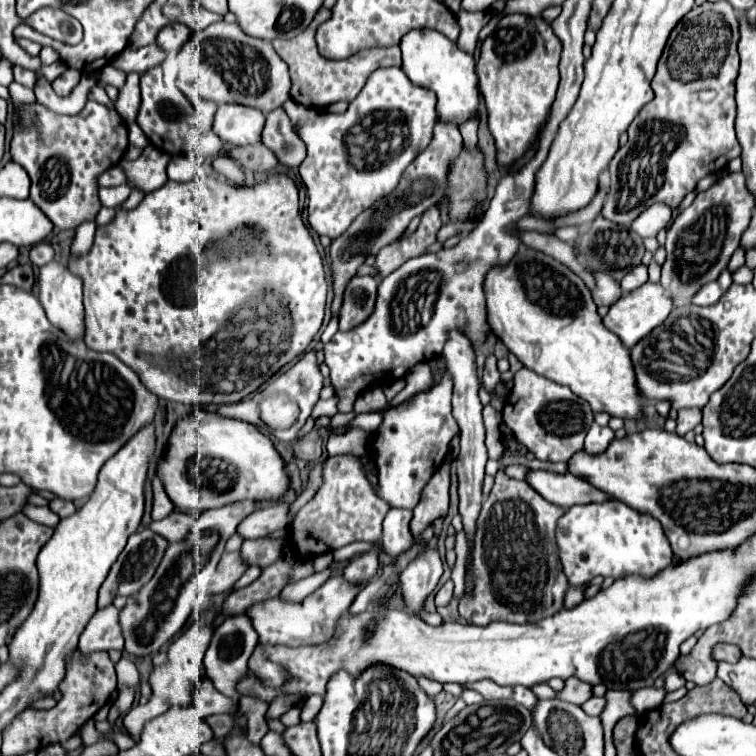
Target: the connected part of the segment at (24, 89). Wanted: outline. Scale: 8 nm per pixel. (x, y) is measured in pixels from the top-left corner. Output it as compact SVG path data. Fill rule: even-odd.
M12 82L12 84L8 86L8 90L10 90L10 98L12 98L14 106L16 106L16 104L32 104L32 102L36 100L36 98L34 98L34 90L28 88L28 86L22 86L22 84L18 84L18 82Z

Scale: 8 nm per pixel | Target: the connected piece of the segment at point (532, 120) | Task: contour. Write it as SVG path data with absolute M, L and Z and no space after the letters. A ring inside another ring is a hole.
M506 14L500 18L496 30L482 40L476 74L488 110L488 126L498 148L498 164L502 168L526 152L526 146L544 124L558 90L560 54L562 44L542 16Z

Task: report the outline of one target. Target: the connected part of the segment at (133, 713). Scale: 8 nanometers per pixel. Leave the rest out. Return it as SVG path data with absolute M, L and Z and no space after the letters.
M202 626L200 632L192 632L186 630L180 638L176 638L170 648L168 648L168 662L160 668L156 668L150 676L150 686L152 686L152 696L148 700L148 704L144 706L132 706L130 712L124 716L124 728L128 730L130 736L140 738L146 722L150 722L152 718L168 712L172 706L190 706L192 698L194 698L194 688L196 688L196 680L200 674L200 666L202 666L202 658L204 652L208 648L208 642L212 638L212 628L210 626Z

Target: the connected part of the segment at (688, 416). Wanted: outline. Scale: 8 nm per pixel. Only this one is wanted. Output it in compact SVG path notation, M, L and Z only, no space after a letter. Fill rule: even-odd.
M682 408L682 410L678 410L678 428L676 428L676 434L684 436L700 420L702 420L702 408Z

